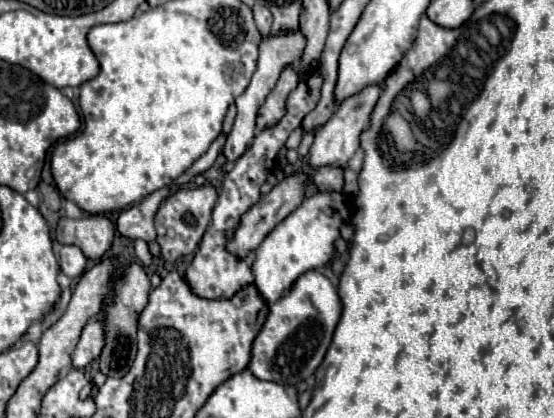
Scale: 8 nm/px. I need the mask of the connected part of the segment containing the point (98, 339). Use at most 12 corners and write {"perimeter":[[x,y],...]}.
{"perimeter":[[102,320],[84,326],[72,354],[74,368],[96,360],[106,344]]}

